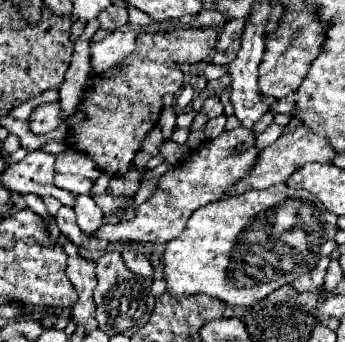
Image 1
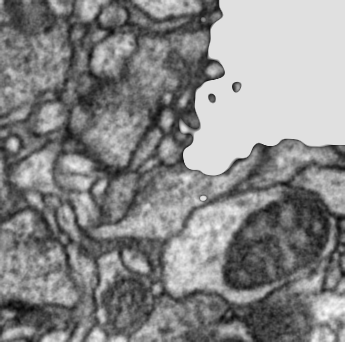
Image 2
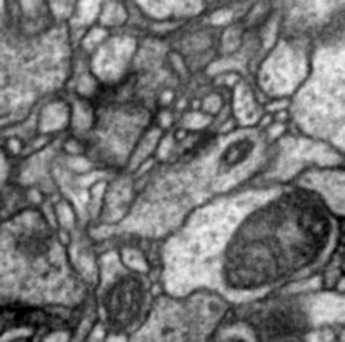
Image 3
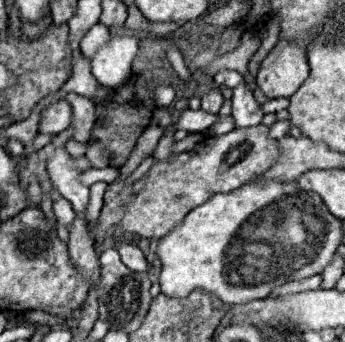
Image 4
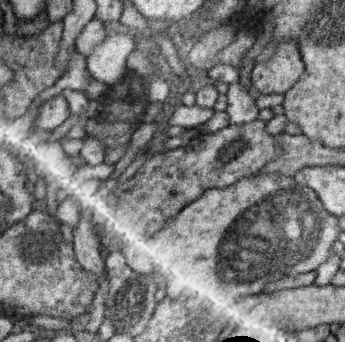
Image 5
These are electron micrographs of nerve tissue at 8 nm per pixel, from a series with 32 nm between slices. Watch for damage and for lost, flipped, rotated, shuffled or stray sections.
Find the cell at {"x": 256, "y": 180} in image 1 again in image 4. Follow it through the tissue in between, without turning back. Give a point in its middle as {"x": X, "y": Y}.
{"x": 298, "y": 155}

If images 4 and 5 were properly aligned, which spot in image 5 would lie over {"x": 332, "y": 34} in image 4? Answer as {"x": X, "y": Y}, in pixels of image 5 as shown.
{"x": 327, "y": 30}

